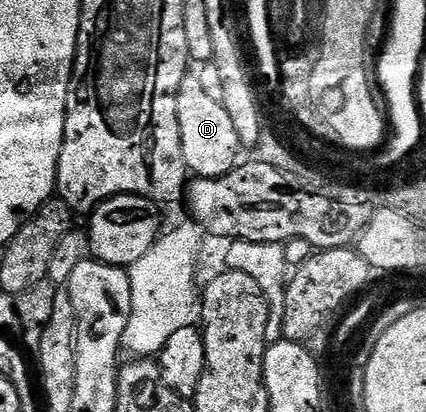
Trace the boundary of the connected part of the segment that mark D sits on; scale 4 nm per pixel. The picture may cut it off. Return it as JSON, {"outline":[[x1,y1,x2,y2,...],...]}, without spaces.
{"outline":[[189,73,181,81,181,89,177,93,177,121,181,125,183,160,192,176,200,179,220,179,239,166,241,144,237,137,237,128,233,126,233,121,229,117,229,109,225,109,223,102,212,99,211,95,207,94,204,86,201,85,198,74]]}

